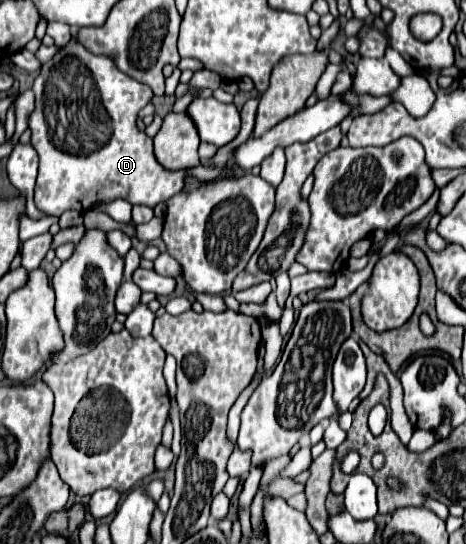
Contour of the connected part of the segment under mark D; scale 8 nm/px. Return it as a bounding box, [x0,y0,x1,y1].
[29,33,233,215]

